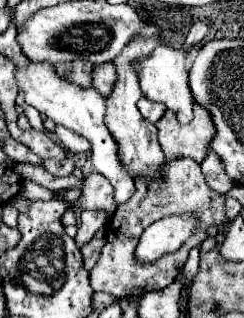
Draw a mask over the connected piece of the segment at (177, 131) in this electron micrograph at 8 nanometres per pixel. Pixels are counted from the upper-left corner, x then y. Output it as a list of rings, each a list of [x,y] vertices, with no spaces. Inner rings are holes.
[[[200,104],[194,106],[194,118],[188,124],[176,120],[172,110],[166,110],[164,116],[158,120],[158,138],[164,156],[190,156],[196,162],[202,162],[210,150],[210,142],[216,136],[216,126],[212,116]]]

